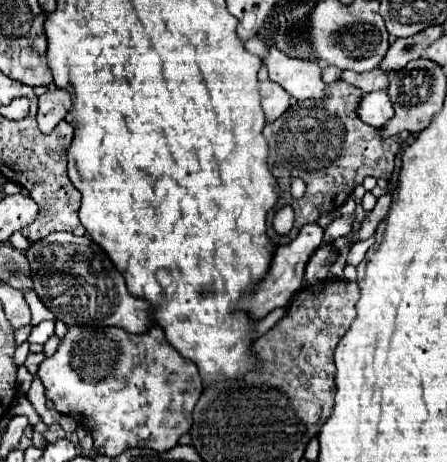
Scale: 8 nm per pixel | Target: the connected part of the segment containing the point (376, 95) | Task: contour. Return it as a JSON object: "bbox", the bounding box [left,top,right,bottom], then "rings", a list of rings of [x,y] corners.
{"bbox":[357,90,393,128],"rings":[[[377,90],[377,92],[363,94],[361,102],[359,102],[359,108],[357,108],[357,116],[373,128],[385,126],[387,120],[393,116],[393,106],[389,102],[387,92]]]}

